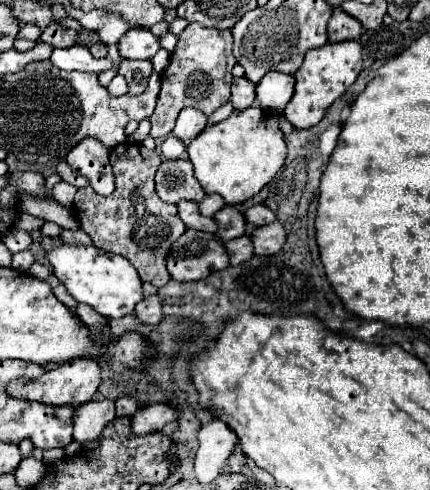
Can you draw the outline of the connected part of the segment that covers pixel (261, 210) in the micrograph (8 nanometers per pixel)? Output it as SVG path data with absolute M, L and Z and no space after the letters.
M255 204L245 212L245 218L253 226L263 226L263 224L271 224L275 220L275 214L265 204Z

